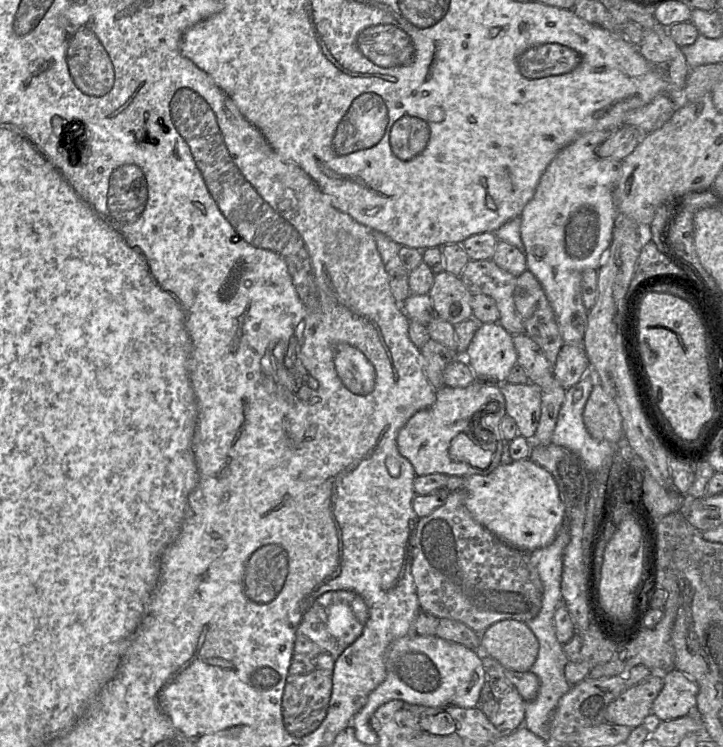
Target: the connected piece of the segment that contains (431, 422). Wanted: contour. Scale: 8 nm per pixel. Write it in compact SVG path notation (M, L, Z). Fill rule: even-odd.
M482 379L466 387L443 386L436 390L435 403L416 412L400 429L397 435L397 447L413 466L416 475L446 474L448 476L468 477L473 474L487 475L500 465L504 446L504 437L501 432L501 421L506 415L506 402L501 392L500 383L486 383ZM490 401L497 401L496 411L486 411L485 405ZM480 419L489 433L496 438L496 451L493 453L486 467L472 467L467 463L454 461L449 455L449 446L452 439L459 433L473 433L476 429L480 435Z

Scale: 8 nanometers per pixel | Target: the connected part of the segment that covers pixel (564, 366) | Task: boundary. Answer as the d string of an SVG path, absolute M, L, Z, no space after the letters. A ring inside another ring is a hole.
M564 344L554 365L554 376L567 390L590 370L590 362L582 344Z

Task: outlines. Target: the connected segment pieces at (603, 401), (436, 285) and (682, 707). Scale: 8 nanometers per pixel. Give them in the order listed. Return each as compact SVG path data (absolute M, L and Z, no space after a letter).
M596 383L586 402L583 421L588 433L611 444L623 440L623 418L616 402Z
M447 271L436 274L428 295L436 314L452 325L473 316L472 294L460 276Z
M676 668L663 673L663 688L652 705L652 714L661 721L684 717L695 711L699 687L695 680Z

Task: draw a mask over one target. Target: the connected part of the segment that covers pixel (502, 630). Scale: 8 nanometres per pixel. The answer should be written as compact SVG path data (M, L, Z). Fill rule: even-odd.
M503 619L488 627L480 635L483 655L497 660L505 669L530 671L534 664L539 642L523 621Z

